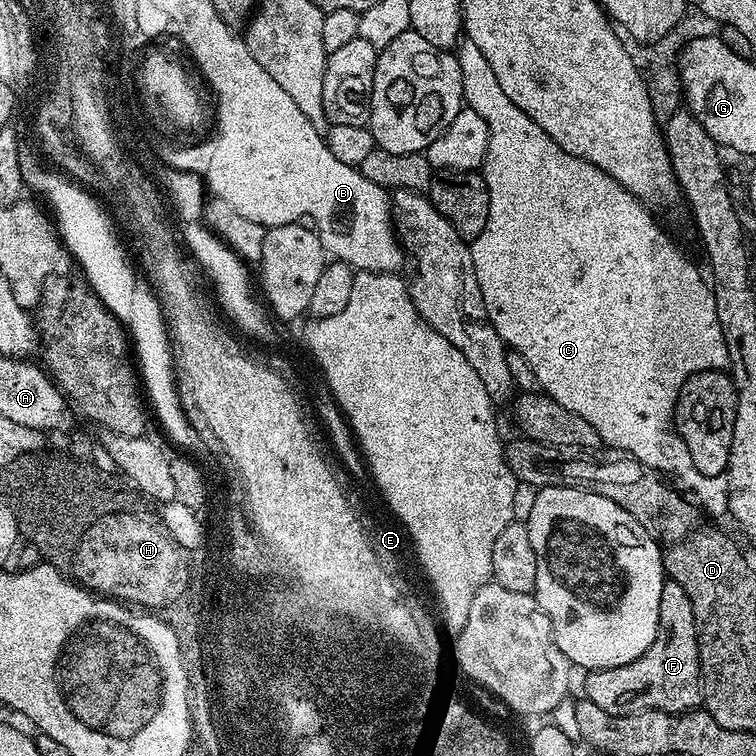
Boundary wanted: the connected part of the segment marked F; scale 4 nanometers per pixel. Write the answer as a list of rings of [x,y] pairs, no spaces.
[[[665,579],[662,590],[662,606],[658,618],[658,630],[654,642],[650,642],[650,650],[642,654],[634,662],[617,668],[598,668],[587,673],[584,680],[583,695],[594,706],[606,710],[611,716],[627,716],[630,712],[645,712],[653,708],[659,712],[691,712],[699,709],[702,704],[702,681],[700,678],[700,651],[696,637],[694,622],[694,606],[690,606],[690,598],[682,585],[672,579]]]

